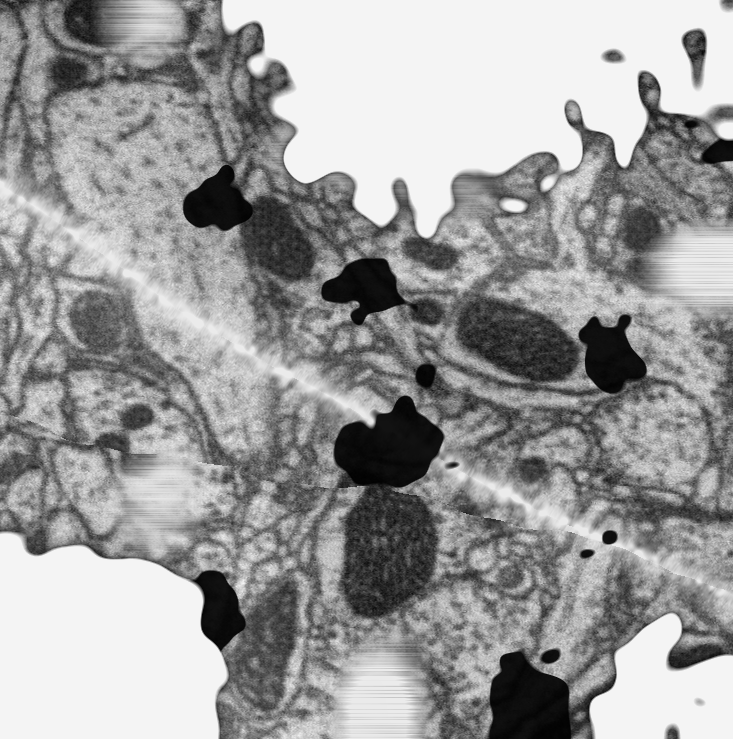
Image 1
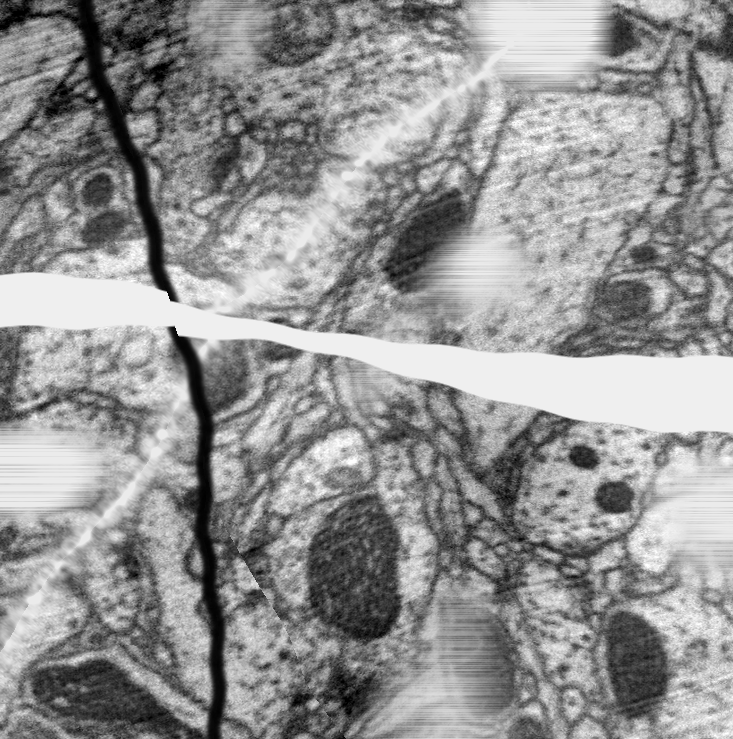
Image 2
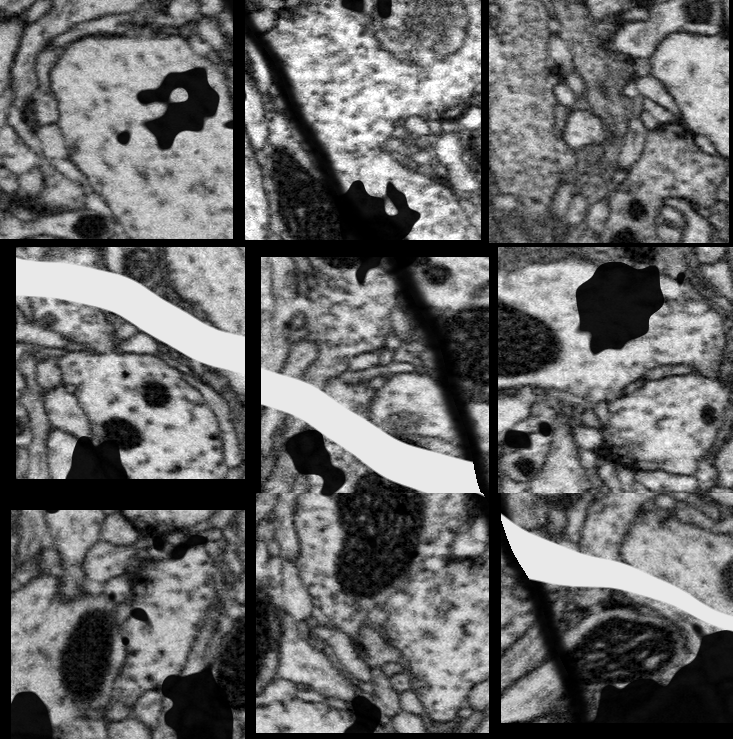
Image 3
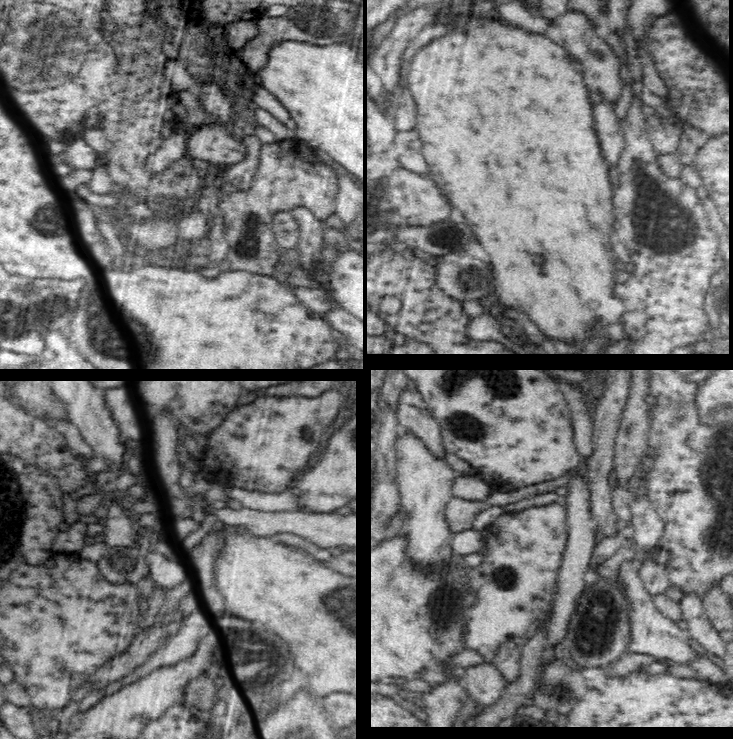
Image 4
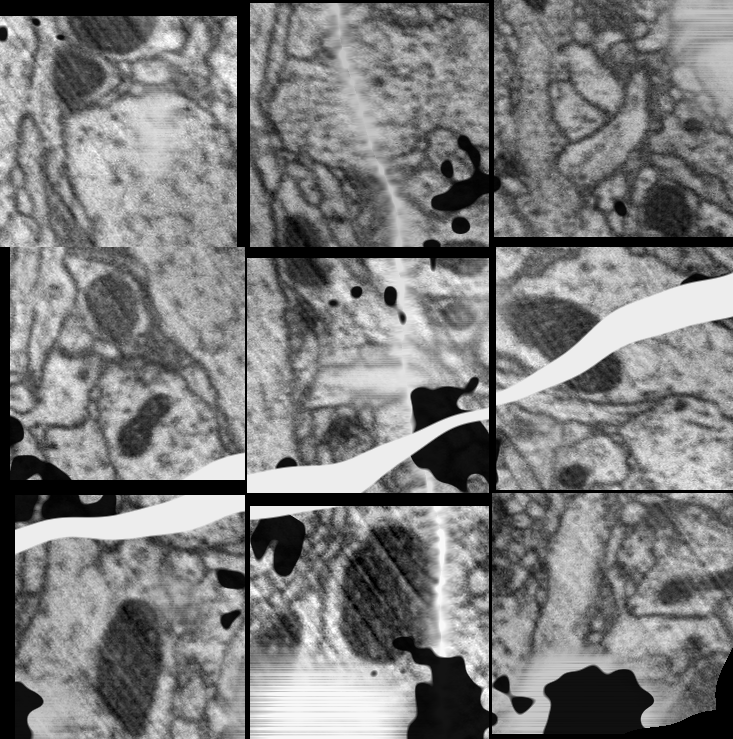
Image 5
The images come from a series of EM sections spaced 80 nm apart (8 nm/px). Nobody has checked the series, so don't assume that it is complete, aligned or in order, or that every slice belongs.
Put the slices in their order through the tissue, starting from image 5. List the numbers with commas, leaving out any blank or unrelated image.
5, 1, 2, 3, 4

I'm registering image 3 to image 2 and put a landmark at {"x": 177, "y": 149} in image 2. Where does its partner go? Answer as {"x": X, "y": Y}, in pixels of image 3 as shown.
{"x": 535, "y": 149}

